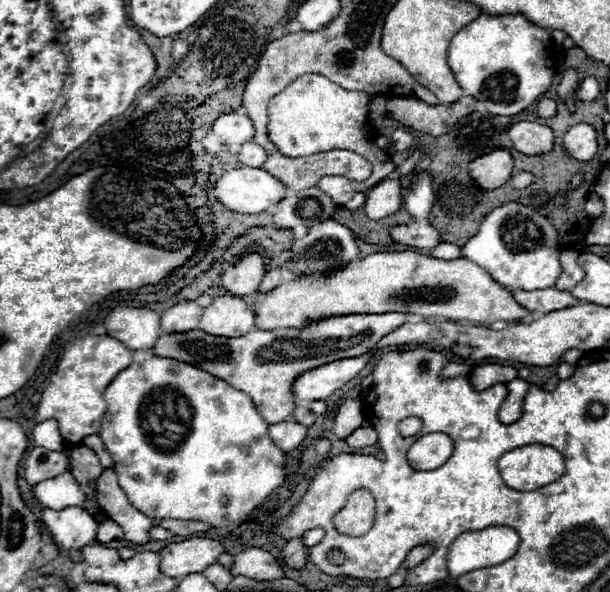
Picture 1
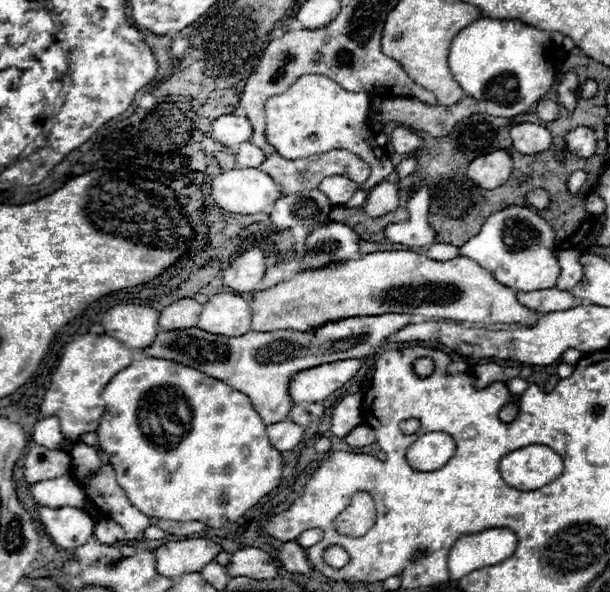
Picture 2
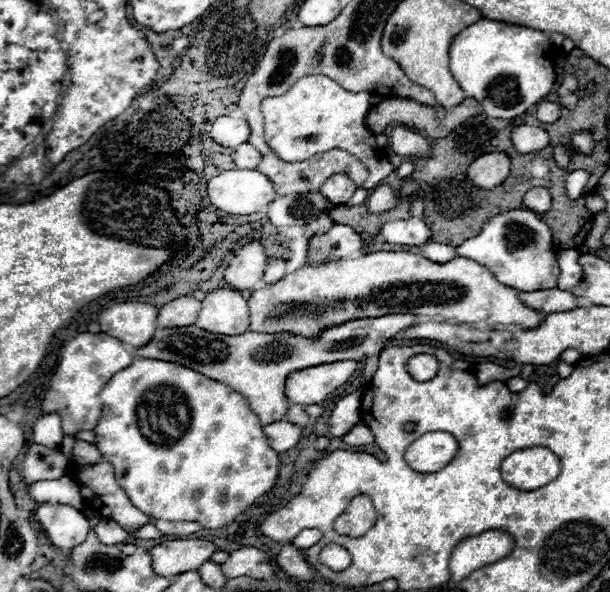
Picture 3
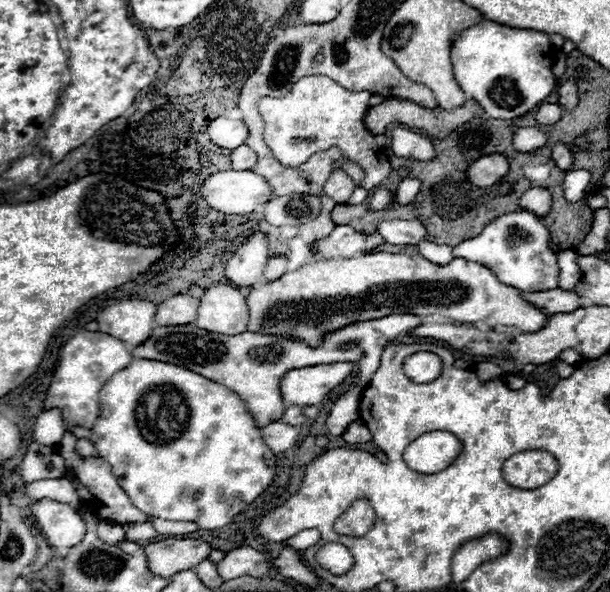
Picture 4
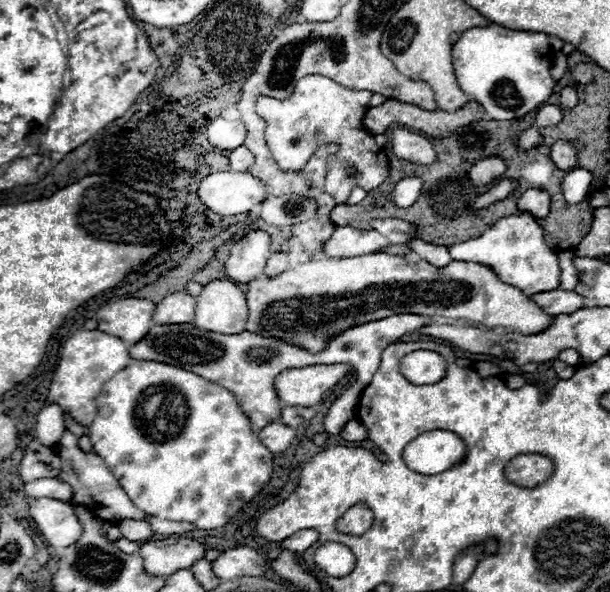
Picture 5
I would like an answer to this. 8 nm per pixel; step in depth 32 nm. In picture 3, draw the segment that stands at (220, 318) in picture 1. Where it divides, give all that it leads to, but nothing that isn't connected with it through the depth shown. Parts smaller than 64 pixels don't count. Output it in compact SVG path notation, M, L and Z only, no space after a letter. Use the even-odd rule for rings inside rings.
M230 288L206 294L200 316L196 320L198 328L224 336L244 334L248 332L248 324L250 324L248 302L242 298L240 292Z

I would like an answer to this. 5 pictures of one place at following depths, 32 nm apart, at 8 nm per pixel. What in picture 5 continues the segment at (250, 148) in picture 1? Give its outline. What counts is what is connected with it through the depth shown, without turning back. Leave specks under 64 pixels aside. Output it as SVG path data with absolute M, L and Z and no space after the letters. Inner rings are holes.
M246 146L234 148L228 158L230 158L230 168L232 170L248 170L254 164L254 154Z

